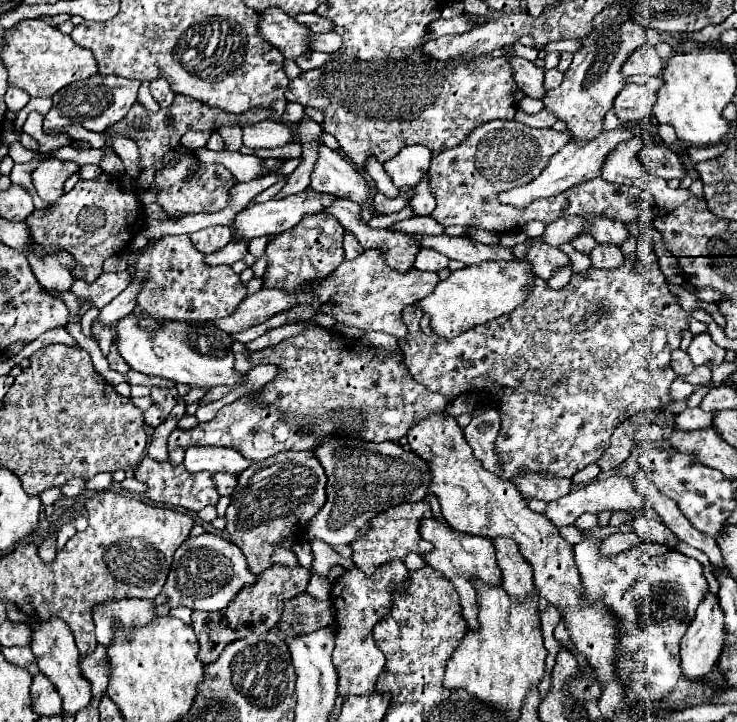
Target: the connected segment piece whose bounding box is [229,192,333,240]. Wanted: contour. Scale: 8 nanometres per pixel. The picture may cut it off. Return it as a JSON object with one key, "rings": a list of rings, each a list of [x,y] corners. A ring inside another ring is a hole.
{"rings":[[[301,192],[301,194],[295,194],[295,196],[287,196],[287,198],[281,198],[281,200],[269,200],[269,202],[263,202],[263,204],[249,204],[247,208],[243,208],[235,220],[229,224],[231,230],[243,238],[243,240],[251,240],[251,238],[257,238],[257,236],[275,236],[275,234],[281,234],[289,228],[293,228],[301,218],[303,214],[313,214],[313,212],[323,212],[329,204],[333,202],[331,196],[325,196],[325,194],[317,194],[317,192]]]}

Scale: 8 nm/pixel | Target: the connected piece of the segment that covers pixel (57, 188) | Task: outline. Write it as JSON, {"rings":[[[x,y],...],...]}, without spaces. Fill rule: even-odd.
{"rings":[[[49,158],[39,162],[33,170],[33,186],[43,202],[55,202],[63,194],[65,180],[77,172],[79,166],[75,162],[63,162],[57,158]]]}

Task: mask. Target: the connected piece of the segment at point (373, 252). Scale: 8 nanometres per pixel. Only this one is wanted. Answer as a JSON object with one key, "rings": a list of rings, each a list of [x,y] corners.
{"rings":[[[369,248],[355,260],[345,260],[319,286],[315,286],[311,290],[313,298],[315,298],[313,302],[303,302],[289,310],[283,310],[283,312],[275,314],[271,320],[259,324],[259,326],[253,326],[251,330],[245,330],[243,334],[235,334],[233,338],[247,344],[271,328],[279,328],[279,326],[299,322],[299,320],[313,320],[319,314],[327,314],[327,316],[335,318],[337,324],[353,326],[363,332],[379,330],[379,332],[387,332],[387,334],[395,336],[397,340],[405,340],[407,326],[401,322],[401,310],[407,304],[427,298],[437,282],[439,282],[439,276],[435,272],[423,272],[417,268],[399,272],[387,264],[387,260],[383,258],[383,252],[379,252],[377,248]]]}

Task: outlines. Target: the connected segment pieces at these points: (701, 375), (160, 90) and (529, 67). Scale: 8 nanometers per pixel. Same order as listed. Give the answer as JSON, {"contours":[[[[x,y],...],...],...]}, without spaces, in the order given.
{"contours":[[[[697,366],[691,376],[685,376],[687,382],[691,382],[693,386],[701,386],[701,384],[709,384],[711,382],[711,368],[707,366]]],[[[155,78],[155,80],[151,82],[151,94],[153,94],[155,102],[157,102],[161,108],[169,106],[169,104],[173,102],[173,96],[175,96],[173,90],[171,90],[171,86],[169,86],[169,82],[163,80],[163,78]]],[[[507,44],[501,48],[505,52],[505,58],[509,60],[511,64],[511,70],[513,70],[513,76],[515,76],[515,82],[517,86],[531,98],[543,98],[545,94],[545,88],[543,88],[543,72],[541,68],[537,68],[533,62],[525,60],[525,58],[517,58],[513,54],[513,46]]]]}

